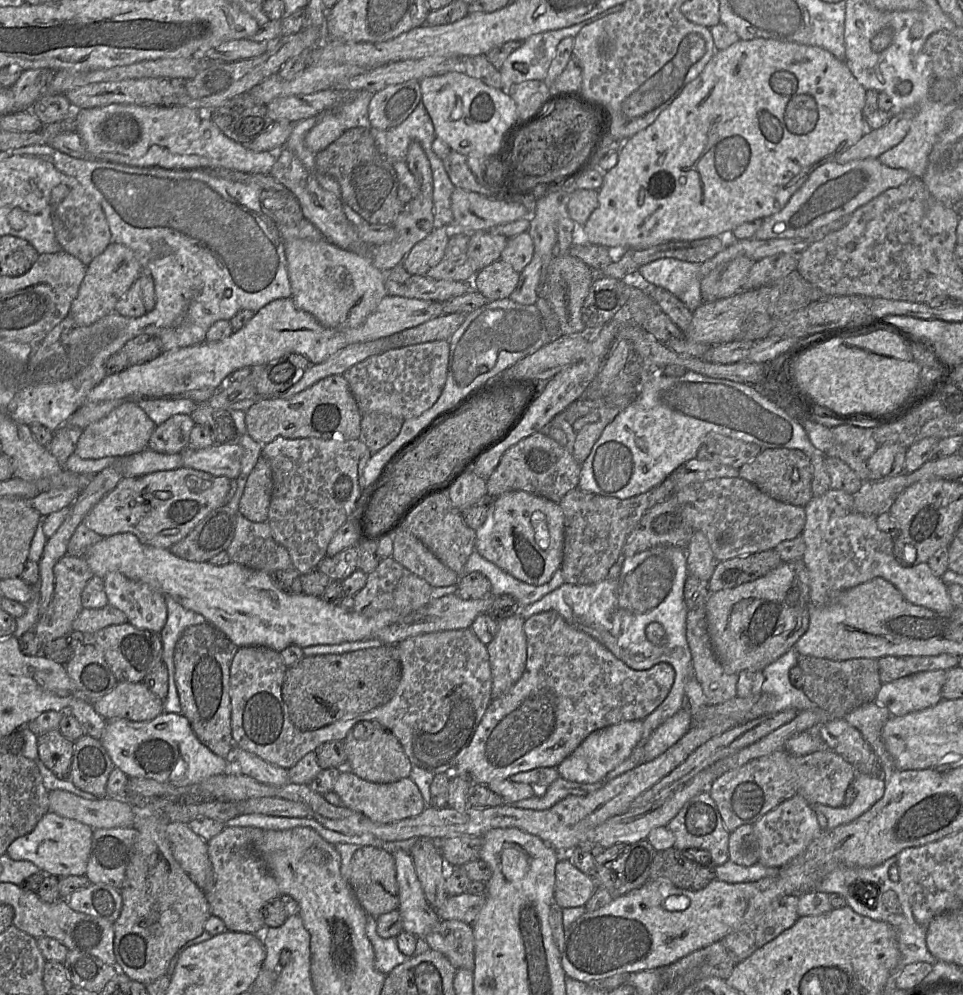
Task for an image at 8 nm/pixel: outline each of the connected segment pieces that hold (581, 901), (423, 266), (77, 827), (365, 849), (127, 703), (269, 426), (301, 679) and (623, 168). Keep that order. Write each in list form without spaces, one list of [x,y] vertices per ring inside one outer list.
[[[564,855],[555,866],[554,899],[561,908],[584,906],[597,887],[596,882],[575,867]]]
[[[437,227],[416,243],[402,262],[406,271],[410,275],[426,275],[442,260],[452,233],[446,227]]]
[[[48,811],[28,834],[15,839],[6,853],[13,860],[34,863],[43,873],[64,877],[84,875],[90,855],[93,828],[76,820]]]
[[[362,846],[353,855],[349,884],[368,915],[379,917],[398,909],[399,889],[396,880],[395,861],[391,853],[374,846]]]
[[[117,682],[108,694],[91,703],[94,710],[105,720],[150,721],[164,713],[164,700],[153,694],[142,682]]]
[[[330,375],[288,399],[258,399],[246,412],[245,425],[247,435],[262,446],[277,437],[359,440],[362,416],[344,376]]]
[[[381,645],[343,654],[305,656],[287,668],[281,693],[290,721],[301,731],[311,731],[386,704],[394,696],[400,679],[395,645]]]
[[[755,38],[751,40],[740,39],[723,50],[717,50],[712,59],[705,66],[704,70],[690,83],[688,83],[674,101],[664,109],[657,119],[647,128],[639,131],[629,139],[625,140],[619,149],[619,158],[617,164],[607,172],[603,173],[603,183],[598,190],[598,207],[591,213],[587,222],[578,227],[580,239],[587,243],[606,247],[612,251],[621,251],[625,249],[647,249],[652,246],[667,243],[670,241],[694,241],[709,237],[727,237],[739,225],[752,222],[756,219],[764,219],[780,212],[787,204],[791,196],[807,181],[810,174],[822,164],[835,161],[836,157],[845,152],[854,145],[866,132],[865,117],[863,116],[863,107],[865,105],[866,89],[853,76],[851,70],[845,61],[837,59],[828,50],[811,45],[804,45],[794,42],[783,42],[773,39]]]

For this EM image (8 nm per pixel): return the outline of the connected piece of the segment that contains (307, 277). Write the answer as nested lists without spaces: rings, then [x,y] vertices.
[[[291,238],[285,241],[287,270],[295,305],[333,329],[359,327],[387,296],[386,274],[363,254],[342,249],[327,239],[313,241]]]

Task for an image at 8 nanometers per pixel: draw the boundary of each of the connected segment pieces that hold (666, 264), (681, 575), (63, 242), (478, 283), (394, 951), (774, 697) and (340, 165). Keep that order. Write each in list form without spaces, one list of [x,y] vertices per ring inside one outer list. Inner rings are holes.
[[[661,258],[641,266],[638,275],[675,295],[693,312],[703,303],[700,265],[673,258]]]
[[[655,546],[626,557],[616,578],[582,585],[565,582],[540,600],[519,608],[518,614],[525,620],[537,613],[556,611],[568,623],[598,640],[633,670],[648,670],[659,663],[668,663],[675,671],[673,685],[665,700],[642,720],[642,736],[630,757],[600,781],[592,784],[580,783],[581,790],[594,792],[614,778],[643,764],[644,745],[652,732],[682,707],[684,687],[693,675],[691,653],[686,639],[688,607],[684,601],[684,585],[688,575],[687,549]],[[651,622],[658,622],[663,626],[666,634],[664,645],[656,646],[647,639],[645,630]]]
[[[82,186],[69,188],[65,198],[51,206],[51,220],[56,240],[63,251],[85,265],[111,243],[110,228],[101,206]]]
[[[501,260],[478,271],[472,279],[474,289],[488,301],[509,298],[517,286],[520,273]]]
[[[377,919],[369,923],[369,940],[375,954],[375,967],[381,973],[389,974],[397,965],[405,962],[408,957],[398,948],[396,937],[383,938],[377,933]]]
[[[791,649],[763,670],[762,692],[766,695],[766,714],[795,709],[798,712],[816,709],[801,689],[795,688],[789,680],[791,668],[797,666],[799,654]]]
[[[370,128],[346,130],[341,137],[316,155],[316,172],[333,177],[341,189],[343,203],[373,225],[392,225],[405,205],[398,199],[400,183],[394,165],[376,147]]]

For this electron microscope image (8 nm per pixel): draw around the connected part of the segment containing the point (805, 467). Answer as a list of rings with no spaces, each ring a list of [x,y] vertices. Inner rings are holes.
[[[763,449],[756,458],[742,465],[738,471],[738,477],[754,484],[761,492],[775,500],[804,507],[813,497],[811,460],[799,449]]]

